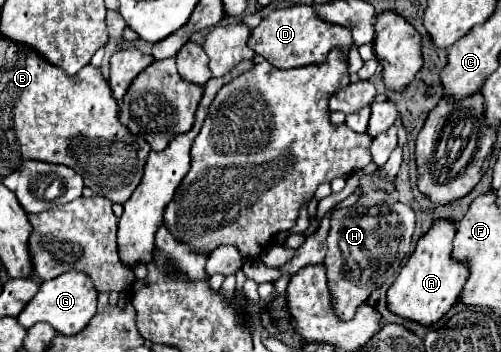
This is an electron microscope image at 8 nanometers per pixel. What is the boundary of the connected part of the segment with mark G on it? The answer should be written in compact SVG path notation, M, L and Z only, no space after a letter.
M68 272L62 274L54 280L42 282L38 294L26 304L26 308L18 314L18 322L24 328L34 326L36 322L48 322L58 334L64 336L72 336L76 332L80 332L96 314L96 298L98 292L92 284L92 278L88 278L88 274L84 272Z

